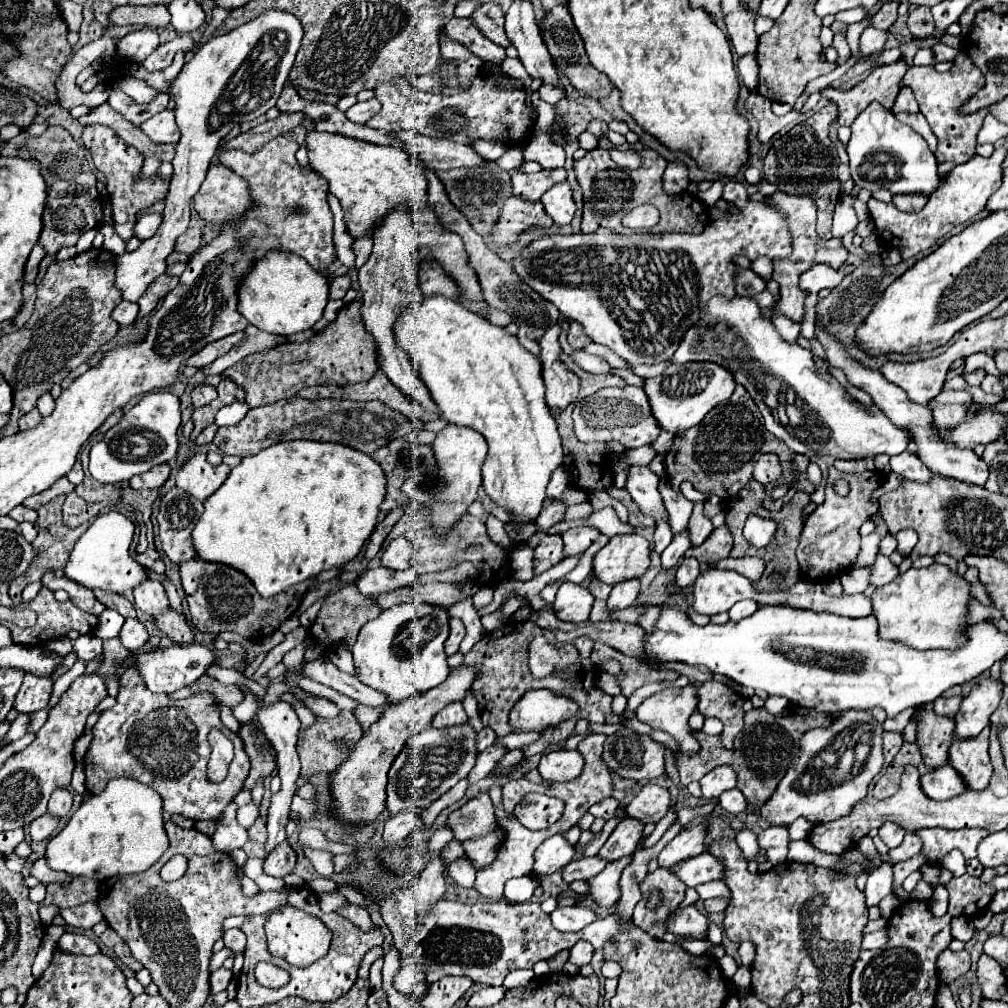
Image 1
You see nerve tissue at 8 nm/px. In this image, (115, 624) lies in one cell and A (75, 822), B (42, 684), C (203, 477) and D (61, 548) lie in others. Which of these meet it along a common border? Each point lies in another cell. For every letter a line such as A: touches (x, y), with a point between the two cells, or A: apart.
A: apart
B: apart
C: apart
D: apart

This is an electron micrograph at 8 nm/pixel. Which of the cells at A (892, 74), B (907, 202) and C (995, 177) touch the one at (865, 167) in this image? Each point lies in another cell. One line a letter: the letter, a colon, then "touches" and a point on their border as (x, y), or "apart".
A: touches (867, 105)
B: touches (912, 193)
C: touches (936, 189)

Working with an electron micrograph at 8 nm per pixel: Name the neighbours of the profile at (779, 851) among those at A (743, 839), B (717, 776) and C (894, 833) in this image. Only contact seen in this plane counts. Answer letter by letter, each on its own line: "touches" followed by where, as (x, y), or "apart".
A: touches (757, 842)
B: apart
C: apart

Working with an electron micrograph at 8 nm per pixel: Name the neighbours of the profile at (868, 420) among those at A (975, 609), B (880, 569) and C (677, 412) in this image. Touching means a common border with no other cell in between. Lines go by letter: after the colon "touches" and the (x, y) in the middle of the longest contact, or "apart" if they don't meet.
A: apart
B: apart
C: touches (710, 361)

